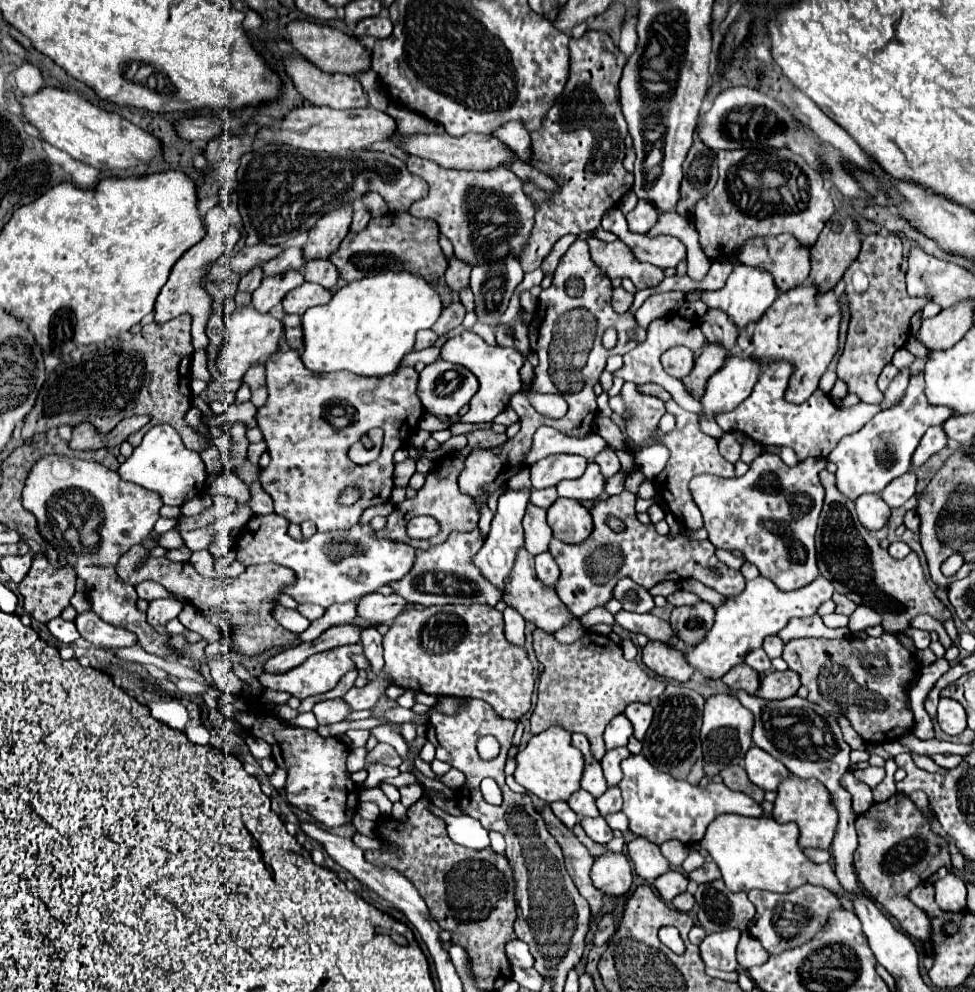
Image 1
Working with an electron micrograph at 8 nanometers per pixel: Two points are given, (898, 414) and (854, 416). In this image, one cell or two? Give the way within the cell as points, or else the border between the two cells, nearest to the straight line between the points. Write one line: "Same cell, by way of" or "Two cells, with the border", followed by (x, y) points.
Two cells, with the border (841, 441), (843, 437), (860, 431), (865, 426), (865, 423), (868, 423), (880, 410), (896, 405), (896, 402), (899, 402), (907, 388)

